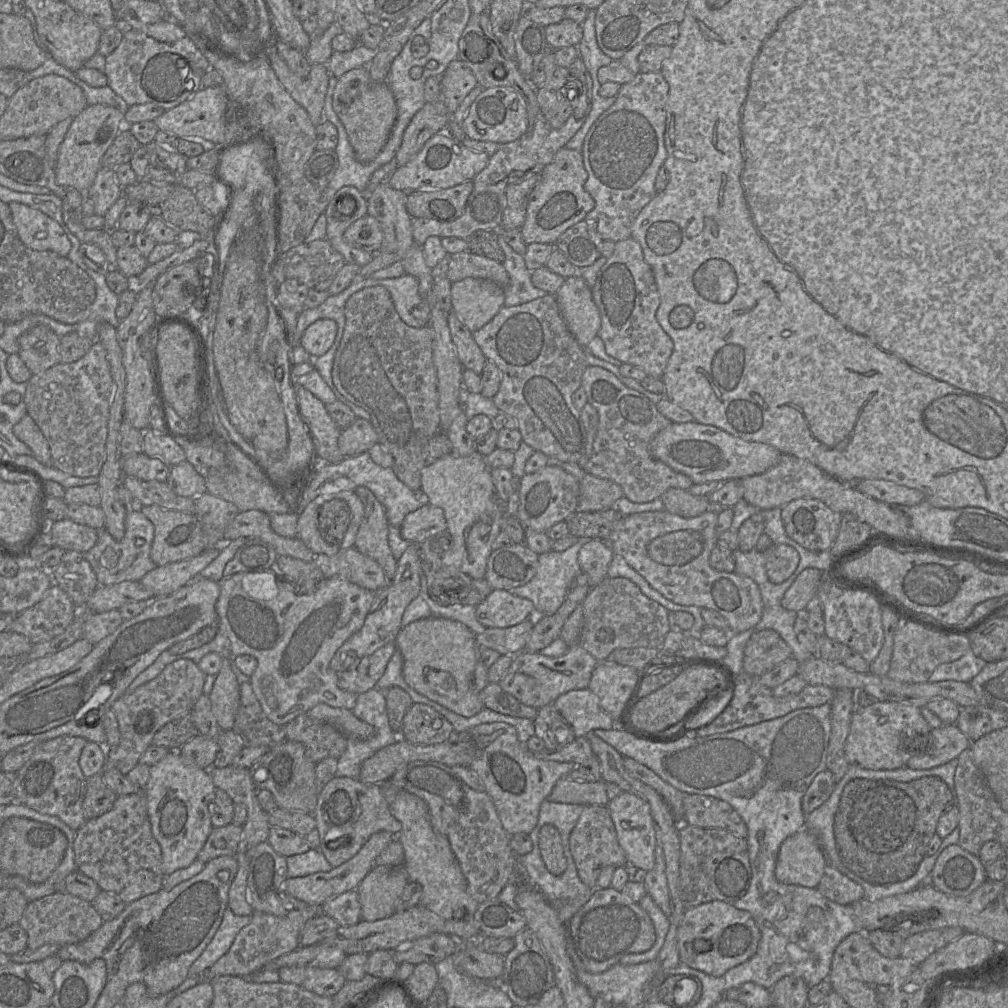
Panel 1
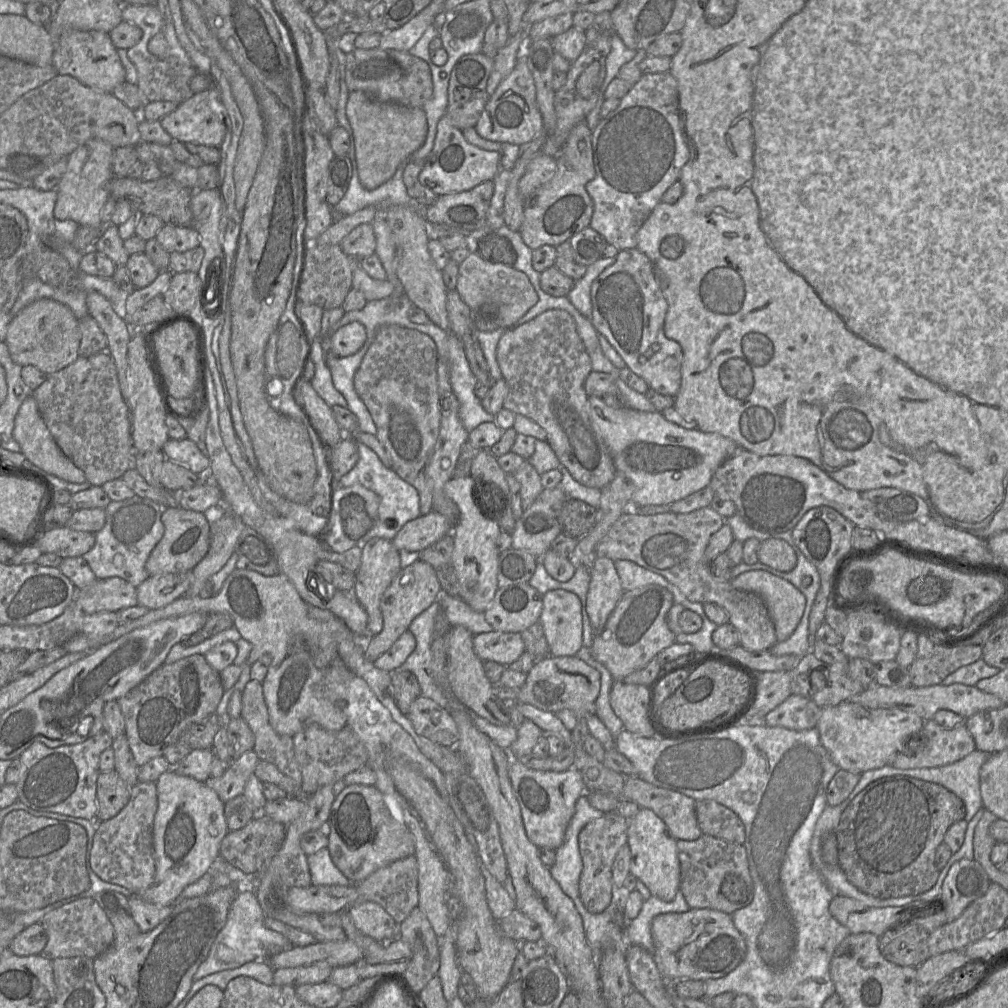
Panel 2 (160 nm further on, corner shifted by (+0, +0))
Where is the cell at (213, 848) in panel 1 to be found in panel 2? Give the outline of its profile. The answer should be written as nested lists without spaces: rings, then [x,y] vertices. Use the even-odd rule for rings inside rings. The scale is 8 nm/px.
[[[263,813],[257,814],[247,825],[229,831],[221,841],[219,856],[247,875],[259,875],[280,849],[287,826],[274,821]]]

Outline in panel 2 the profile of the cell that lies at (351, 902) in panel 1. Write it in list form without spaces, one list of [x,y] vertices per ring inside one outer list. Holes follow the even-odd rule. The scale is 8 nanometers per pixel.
[[[364,902],[347,911],[361,933],[382,943],[398,937],[399,924],[379,904]]]

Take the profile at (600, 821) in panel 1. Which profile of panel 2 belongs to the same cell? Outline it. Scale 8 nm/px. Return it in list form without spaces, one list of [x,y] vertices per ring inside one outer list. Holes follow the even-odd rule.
[[[604,813],[590,821],[579,834],[579,850],[583,868],[579,879],[581,900],[591,913],[601,913],[615,904],[616,887],[612,878],[612,866],[619,849],[627,843],[629,820],[618,813]]]

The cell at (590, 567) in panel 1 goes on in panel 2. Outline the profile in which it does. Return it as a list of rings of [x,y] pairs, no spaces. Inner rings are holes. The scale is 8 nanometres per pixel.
[[[594,555],[590,559],[589,573],[590,583],[586,599],[586,612],[596,636],[604,630],[624,590],[614,561],[609,558]]]

